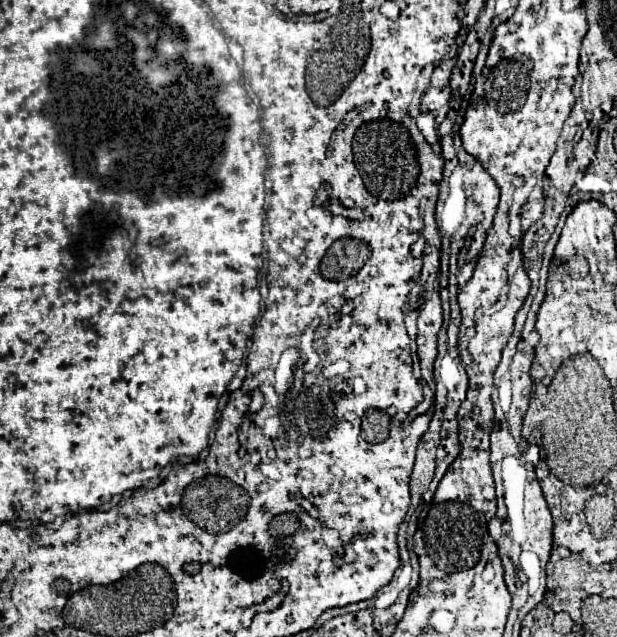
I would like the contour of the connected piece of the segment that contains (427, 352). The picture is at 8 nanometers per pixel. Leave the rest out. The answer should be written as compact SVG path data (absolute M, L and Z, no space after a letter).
M436 282L436 290L432 292L430 302L422 308L422 312L418 316L418 338L416 338L422 378L432 390L436 388L434 378L432 378L432 366L434 366L434 360L436 360L436 354L438 354L436 352L436 336L438 336L438 330L442 326L438 282Z

